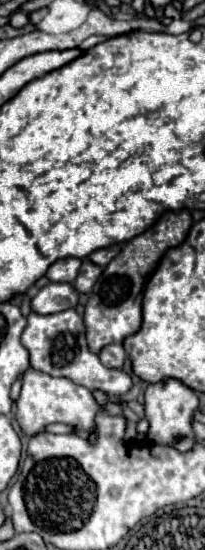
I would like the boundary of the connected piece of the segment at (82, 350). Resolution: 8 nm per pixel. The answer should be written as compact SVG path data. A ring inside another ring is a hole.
M63 310L57 314L49 314L49 316L31 312L27 318L27 326L23 330L21 342L29 352L31 368L35 368L39 372L45 372L49 376L69 378L75 384L81 384L89 390L95 390L95 388L105 390L107 394L111 394L115 398L119 398L121 394L125 394L131 388L129 374L125 374L121 370L113 370L113 368L105 368L99 362L99 356L87 346L85 324L83 324L83 318L75 310Z

